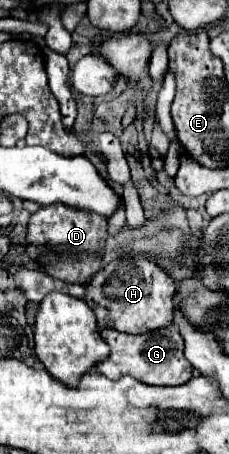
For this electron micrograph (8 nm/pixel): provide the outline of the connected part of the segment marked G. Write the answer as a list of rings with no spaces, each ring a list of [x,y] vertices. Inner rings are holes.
[[[176,325],[174,331],[164,327],[146,335],[132,335],[116,329],[102,329],[100,335],[110,345],[110,355],[96,363],[96,369],[106,377],[118,379],[122,375],[130,375],[148,385],[182,385],[192,377],[192,365],[184,357],[184,341]]]

